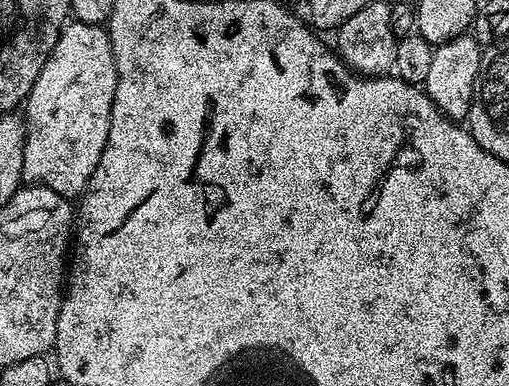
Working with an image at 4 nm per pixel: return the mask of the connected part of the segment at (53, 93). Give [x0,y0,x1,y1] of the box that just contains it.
[22,32,118,200]

